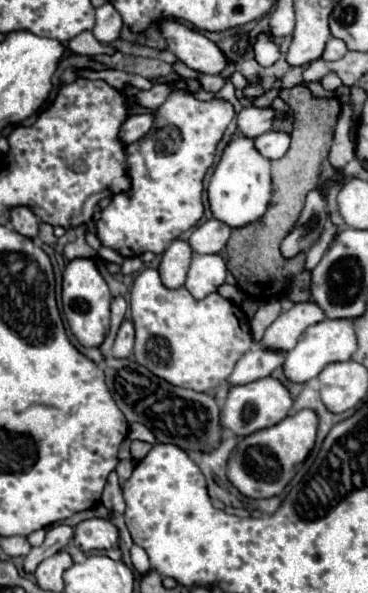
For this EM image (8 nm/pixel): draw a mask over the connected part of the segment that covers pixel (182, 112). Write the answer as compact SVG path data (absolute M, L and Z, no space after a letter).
M173 88L167 100L155 110L153 128L139 140L137 146L135 142L125 146L125 174L129 176L131 186L125 192L113 194L109 206L101 210L101 216L95 222L99 242L107 248L117 250L125 258L141 256L143 252L161 254L175 238L193 228L203 216L203 204L201 204L203 176L213 164L217 144L221 142L233 116L235 116L233 106L223 98L201 102L193 98L189 92Z

